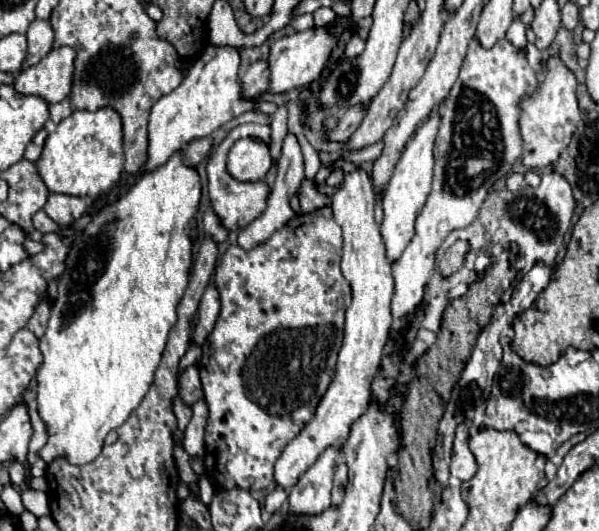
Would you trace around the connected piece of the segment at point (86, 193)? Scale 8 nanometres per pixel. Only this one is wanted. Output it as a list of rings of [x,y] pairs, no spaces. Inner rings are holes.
[[[105,107],[95,113],[73,111],[57,125],[55,133],[45,139],[43,153],[35,163],[49,193],[97,199],[99,195],[109,191],[123,175],[121,137],[121,117],[113,109]]]

